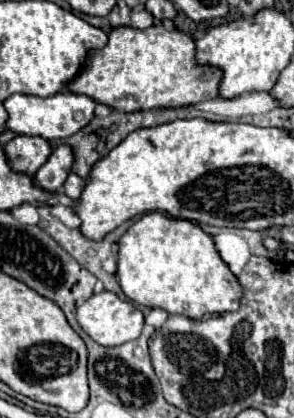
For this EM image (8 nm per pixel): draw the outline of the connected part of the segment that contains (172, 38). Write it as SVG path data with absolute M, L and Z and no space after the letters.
M160 22L144 30L122 26L108 34L108 44L104 48L88 50L80 74L76 74L66 88L72 94L84 94L98 104L122 112L178 108L212 100L218 96L222 72L210 66L198 66L194 56L196 44L190 34L166 30Z

